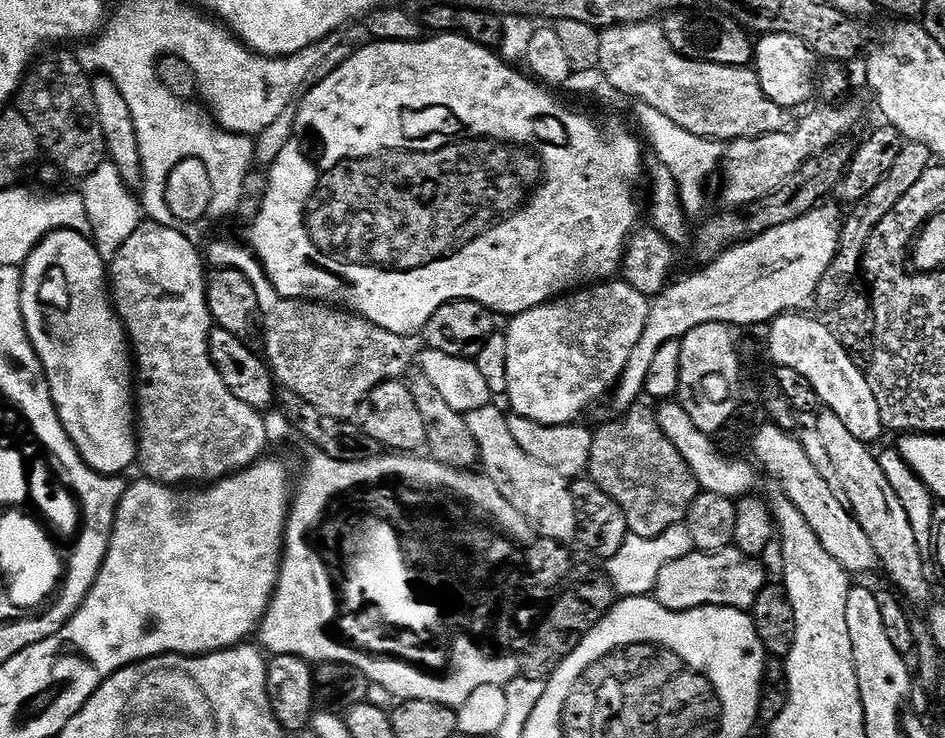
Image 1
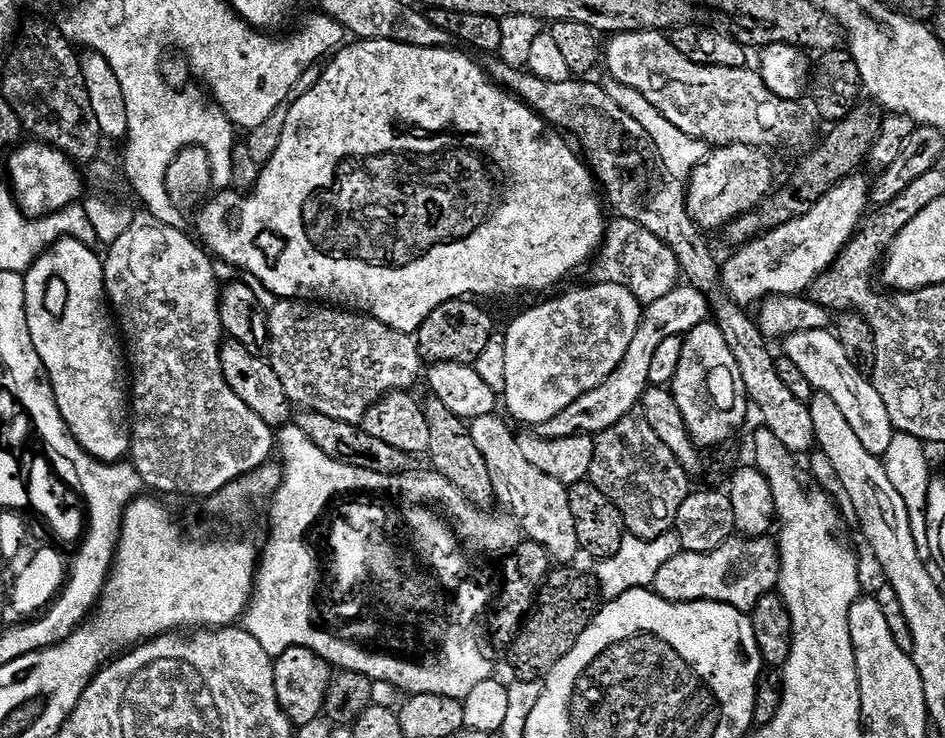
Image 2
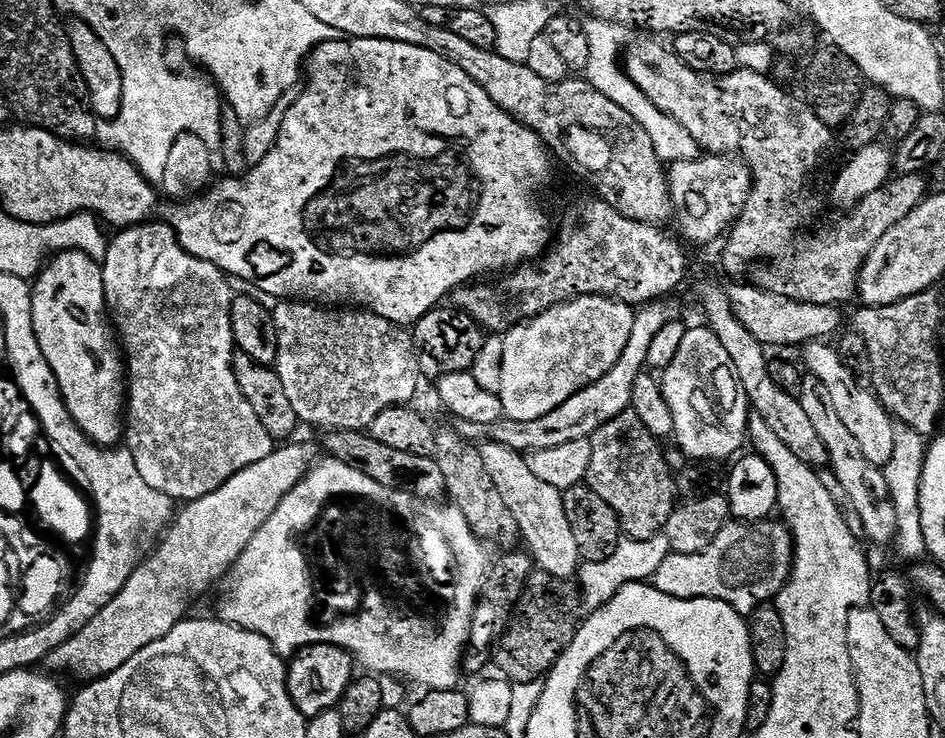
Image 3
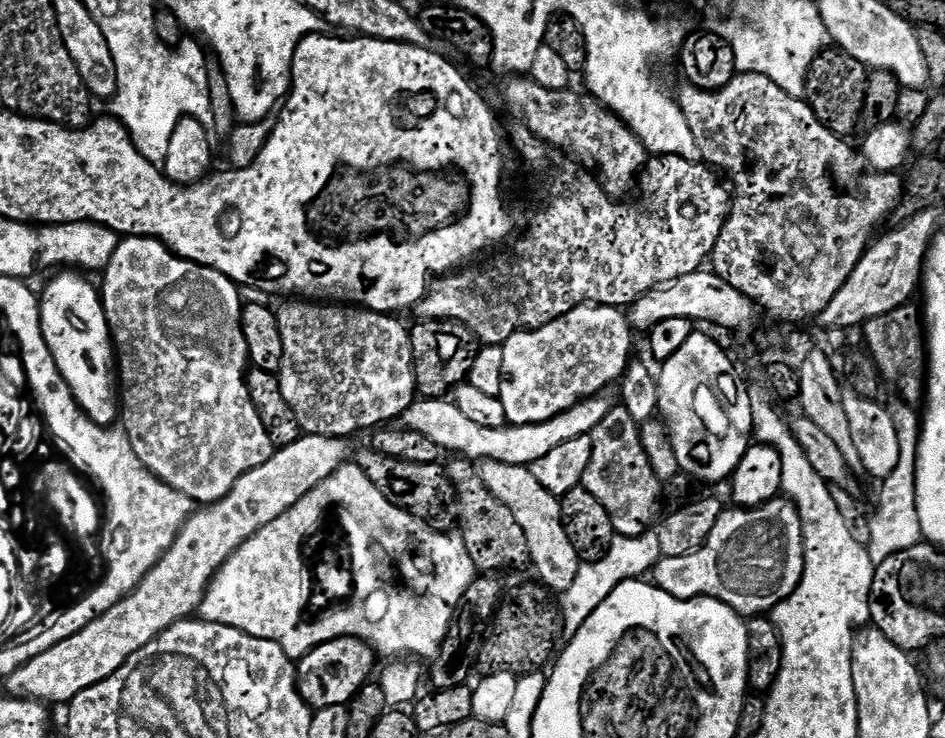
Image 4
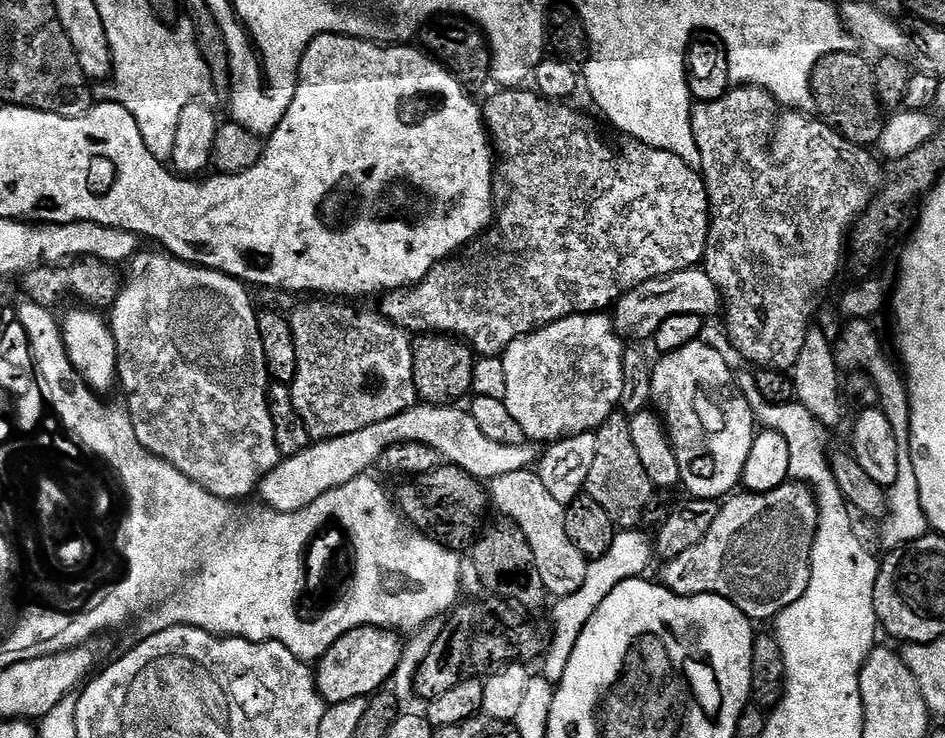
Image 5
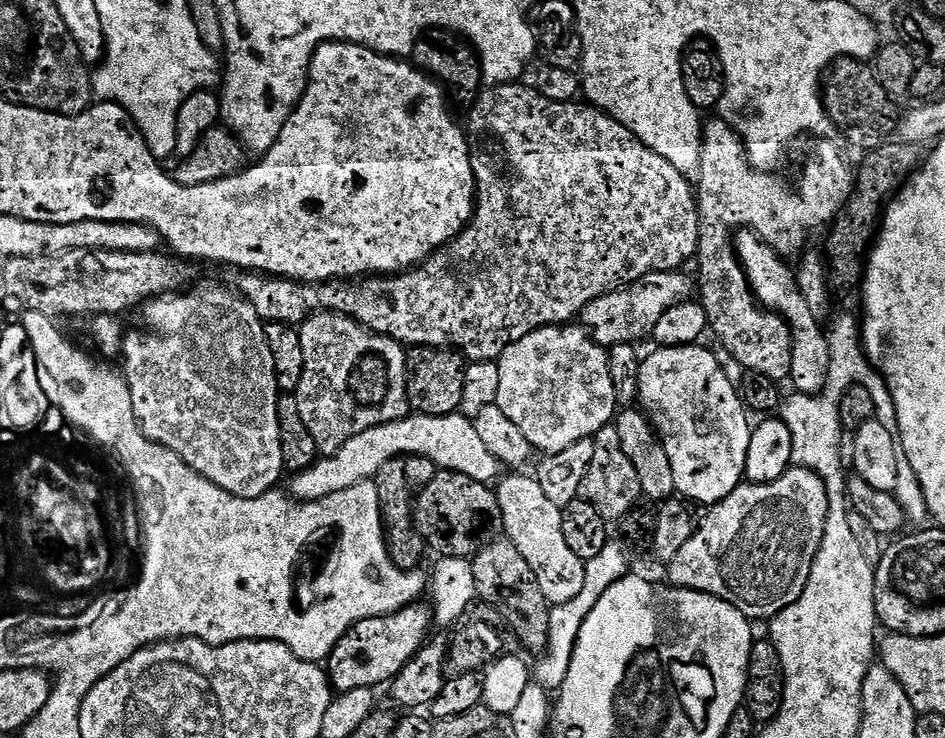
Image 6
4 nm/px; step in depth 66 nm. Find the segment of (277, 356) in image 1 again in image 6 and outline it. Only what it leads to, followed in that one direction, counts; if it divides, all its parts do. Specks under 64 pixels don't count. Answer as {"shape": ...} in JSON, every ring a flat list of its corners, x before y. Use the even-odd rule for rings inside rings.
{"shape":[[315,312,298,328,302,338,302,382,294,393,298,402,298,414,306,422,306,430,314,437,316,451,321,457,334,456,350,438,358,438,374,426,403,420,409,415,408,406,408,352,405,345,388,336,371,332,356,320,341,312]]}

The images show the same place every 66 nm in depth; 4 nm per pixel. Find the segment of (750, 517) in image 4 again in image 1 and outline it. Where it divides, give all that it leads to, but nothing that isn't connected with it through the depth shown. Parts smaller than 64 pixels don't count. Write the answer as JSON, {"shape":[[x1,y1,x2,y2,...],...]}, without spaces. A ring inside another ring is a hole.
{"shape":[[739,550,693,551,690,556,683,556,662,566,662,574,658,574,656,579,654,599,661,607,668,608,671,612,685,612,702,606,751,609,754,598,766,583,764,568,756,560,759,559]]}

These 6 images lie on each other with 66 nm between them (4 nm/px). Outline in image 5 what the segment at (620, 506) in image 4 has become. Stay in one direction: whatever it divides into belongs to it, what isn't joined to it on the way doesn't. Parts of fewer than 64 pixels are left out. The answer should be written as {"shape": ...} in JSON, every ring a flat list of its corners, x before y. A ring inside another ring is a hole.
{"shape":[[617,410,606,418,606,422,595,429,598,451,594,466,590,466,590,478,586,478,584,492,610,514,613,525,632,530,652,504,654,489,642,458,638,458,638,446,634,446,634,434,630,434,631,419]]}

